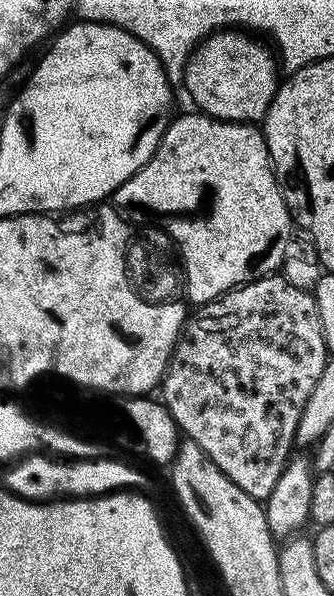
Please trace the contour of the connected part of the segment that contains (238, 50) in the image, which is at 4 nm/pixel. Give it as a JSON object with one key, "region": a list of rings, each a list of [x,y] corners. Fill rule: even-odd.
{"region":[[[223,29],[215,31],[211,37],[205,37],[198,48],[186,60],[186,70],[181,84],[186,85],[186,93],[194,100],[193,108],[204,112],[218,121],[244,121],[258,123],[263,120],[276,95],[280,84],[280,65],[269,44],[261,45],[257,36],[246,31]]]}

